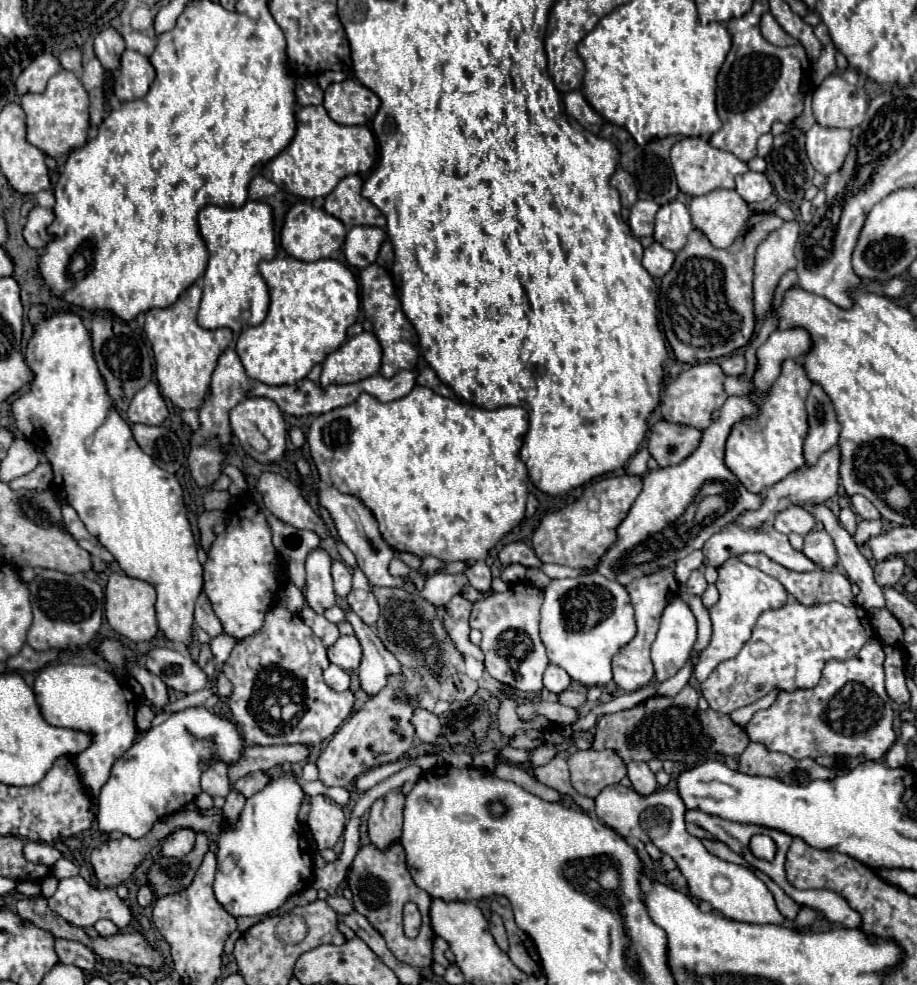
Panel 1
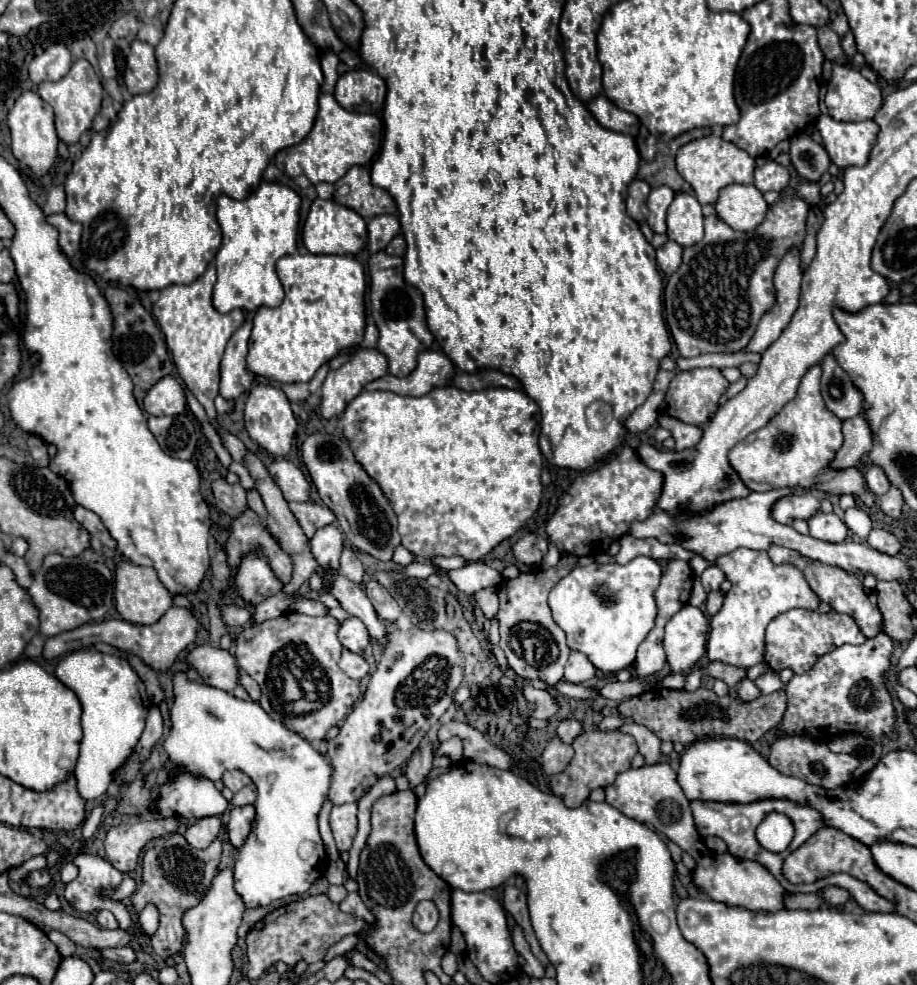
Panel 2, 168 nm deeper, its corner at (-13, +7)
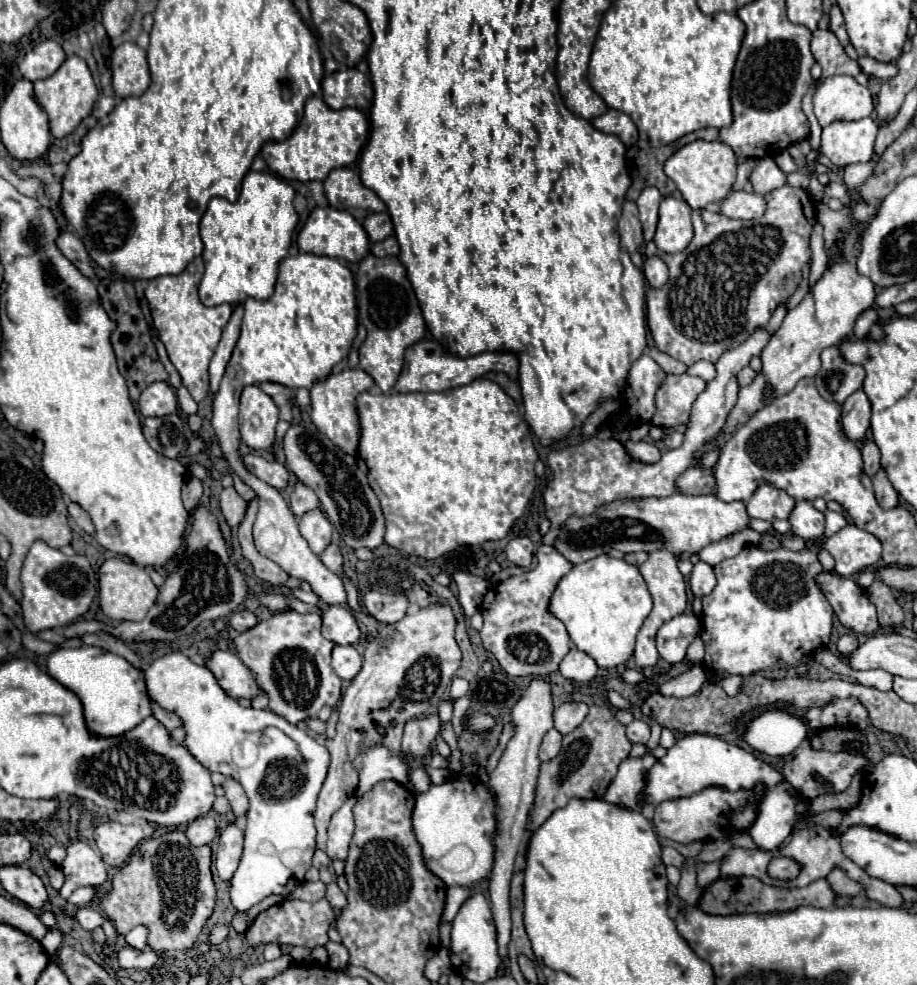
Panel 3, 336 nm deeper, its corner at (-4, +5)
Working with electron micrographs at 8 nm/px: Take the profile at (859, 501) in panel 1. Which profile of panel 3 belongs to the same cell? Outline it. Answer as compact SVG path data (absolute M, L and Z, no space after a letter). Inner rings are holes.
M866 438L862 444L862 458L864 458L864 472L868 476L874 476L876 470L880 470L880 450L874 444L872 438Z

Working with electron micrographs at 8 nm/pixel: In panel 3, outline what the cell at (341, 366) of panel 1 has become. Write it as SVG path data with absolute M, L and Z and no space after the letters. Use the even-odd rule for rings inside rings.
M354 368L354 370L342 370L340 374L330 376L326 382L314 384L314 388L310 390L314 426L350 456L356 456L358 442L360 442L360 418L356 410L356 398L360 392L368 390L372 384L374 380L364 370Z

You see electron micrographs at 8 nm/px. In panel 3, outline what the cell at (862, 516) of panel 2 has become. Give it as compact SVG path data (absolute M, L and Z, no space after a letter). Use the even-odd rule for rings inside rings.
M824 512L826 516L826 528L820 538L808 540L804 550L794 552L788 548L778 548L778 550L762 550L758 546L744 546L738 556L722 560L716 564L716 578L718 584L712 590L712 594L702 598L702 642L706 646L706 656L704 656L704 666L710 672L730 672L738 676L748 676L766 668L786 668L800 664L804 658L814 654L818 648L826 646L830 642L830 632L832 632L832 618L834 610L828 604L826 596L822 594L816 576L824 572L818 552L820 552L820 542L836 534L840 528L844 528L848 522L842 514L838 512ZM772 658L784 658L784 662L778 662L780 666L772 666Z

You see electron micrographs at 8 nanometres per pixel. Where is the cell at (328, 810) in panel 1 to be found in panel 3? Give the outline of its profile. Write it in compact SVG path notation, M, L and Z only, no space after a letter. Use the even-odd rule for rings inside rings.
M350 798L330 820L326 854L332 860L346 860L346 856L348 856L348 846L350 846L350 840L354 834L354 818L352 818L354 804L356 804L356 798Z

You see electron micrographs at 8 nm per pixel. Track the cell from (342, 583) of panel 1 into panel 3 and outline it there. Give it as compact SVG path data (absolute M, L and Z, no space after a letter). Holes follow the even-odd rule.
M332 542L332 544L328 544L326 546L326 550L320 554L320 560L324 562L324 566L328 568L328 570L332 570L332 572L336 572L336 574L340 574L342 572L342 554L340 554L340 548Z

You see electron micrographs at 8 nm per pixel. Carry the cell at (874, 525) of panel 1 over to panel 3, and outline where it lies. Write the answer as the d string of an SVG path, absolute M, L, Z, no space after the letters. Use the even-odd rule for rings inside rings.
M880 468L880 470L876 472L876 476L872 478L872 482L874 482L874 494L876 494L880 506L884 506L884 508L894 508L894 506L898 504L898 492L896 492L894 486L890 484L884 468Z

